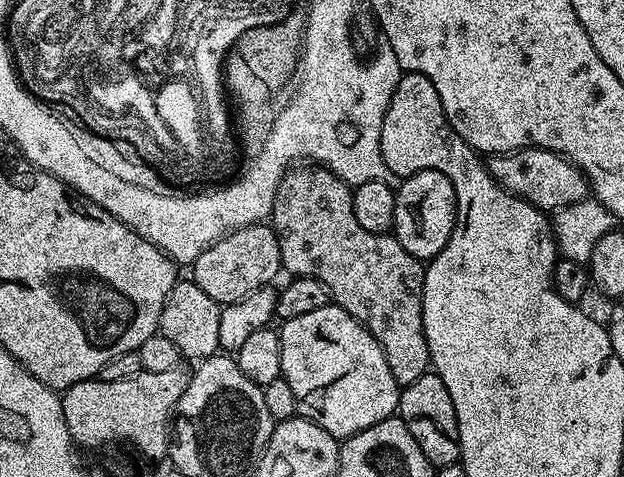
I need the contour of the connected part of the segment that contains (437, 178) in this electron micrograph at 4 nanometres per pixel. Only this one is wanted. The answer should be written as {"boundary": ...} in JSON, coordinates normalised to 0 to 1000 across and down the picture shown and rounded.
{"boundary":[[[670,354],[639,382],[635,396],[635,432],[631,434],[631,468],[628,480],[638,509],[657,526],[671,547],[681,551],[704,535],[708,518],[721,501],[731,465],[731,411],[728,392],[708,358]]]}

